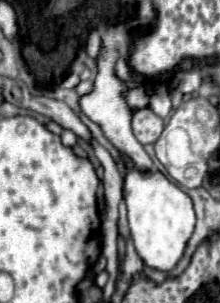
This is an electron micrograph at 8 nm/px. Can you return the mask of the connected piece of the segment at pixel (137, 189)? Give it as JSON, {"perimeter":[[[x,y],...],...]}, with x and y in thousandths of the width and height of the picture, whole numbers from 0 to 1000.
{"perimeter":[[[564,518],[564,531],[582,545],[582,578],[564,591],[564,663],[582,683],[582,736],[618,835],[655,875],[718,894],[773,894],[827,855],[845,802],[882,762],[882,683],[864,650],[736,571],[636,571],[582,518]]]}

